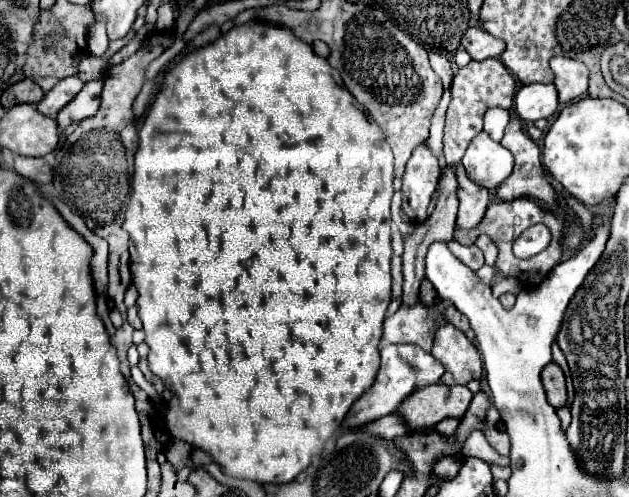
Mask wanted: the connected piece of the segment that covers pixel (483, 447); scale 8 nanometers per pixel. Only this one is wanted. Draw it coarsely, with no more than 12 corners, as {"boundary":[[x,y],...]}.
{"boundary":[[483,432],[463,442],[461,454],[487,464],[509,466],[509,458],[489,446]]}

